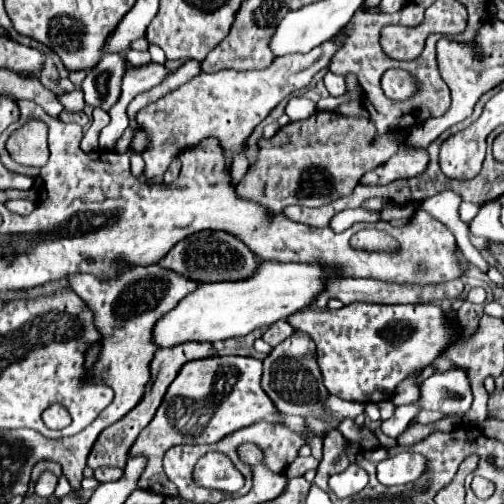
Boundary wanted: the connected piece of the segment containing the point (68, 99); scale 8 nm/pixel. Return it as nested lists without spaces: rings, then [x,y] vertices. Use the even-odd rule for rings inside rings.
[[[74,89],[74,91],[66,93],[66,95],[60,95],[60,101],[62,101],[64,109],[68,109],[68,111],[82,111],[84,105],[86,105],[82,89]]]

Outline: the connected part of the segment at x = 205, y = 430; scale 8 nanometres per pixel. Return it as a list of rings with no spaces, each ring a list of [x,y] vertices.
[[[226,355],[226,357],[210,357],[204,361],[190,361],[180,369],[178,377],[168,387],[168,393],[156,411],[156,417],[148,423],[148,427],[138,435],[136,443],[132,445],[130,453],[144,453],[148,457],[148,465],[140,477],[140,489],[150,489],[160,495],[178,495],[178,489],[174,483],[168,483],[168,477],[162,469],[162,457],[164,453],[178,443],[216,443],[224,439],[228,433],[234,433],[236,429],[244,429],[256,421],[272,421],[276,419],[276,409],[272,401],[268,401],[268,395],[260,389],[260,375],[262,375],[262,361],[254,357],[238,357],[238,355]]]

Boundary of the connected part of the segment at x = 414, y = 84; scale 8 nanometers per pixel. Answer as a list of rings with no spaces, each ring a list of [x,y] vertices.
[[[388,69],[382,77],[382,89],[390,101],[406,101],[418,93],[420,81],[404,69]]]

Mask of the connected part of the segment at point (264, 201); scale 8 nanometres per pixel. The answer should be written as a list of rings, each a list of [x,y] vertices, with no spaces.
[[[316,111],[306,121],[296,121],[280,127],[280,131],[272,139],[258,141],[258,157],[256,163],[248,167],[246,175],[238,183],[238,195],[250,201],[256,201],[272,211],[280,211],[280,203],[320,203],[328,205],[338,197],[346,197],[352,189],[360,183],[360,179],[372,171],[374,167],[382,165],[396,153],[396,137],[400,133],[392,131],[386,135],[376,137],[376,129],[370,119],[364,117],[346,117],[332,111]]]

